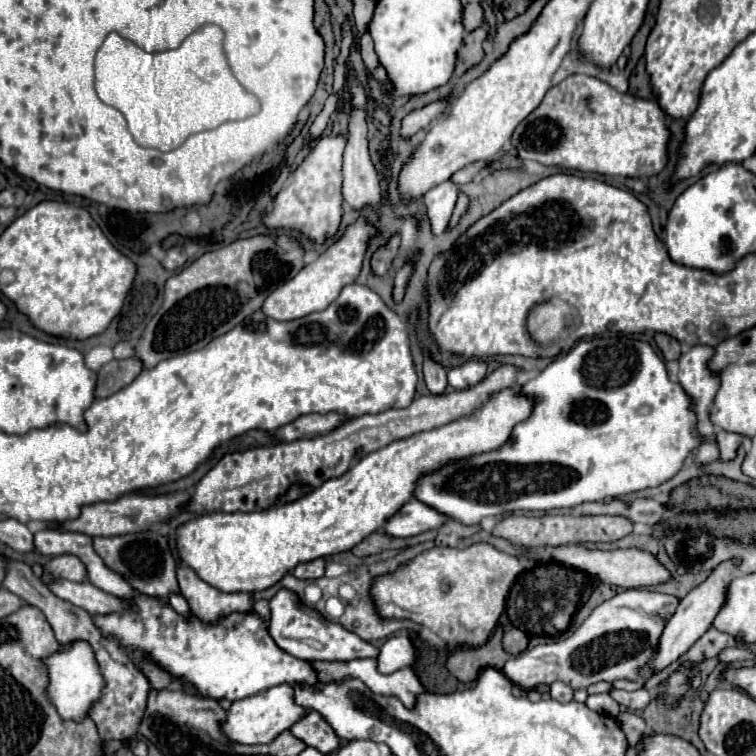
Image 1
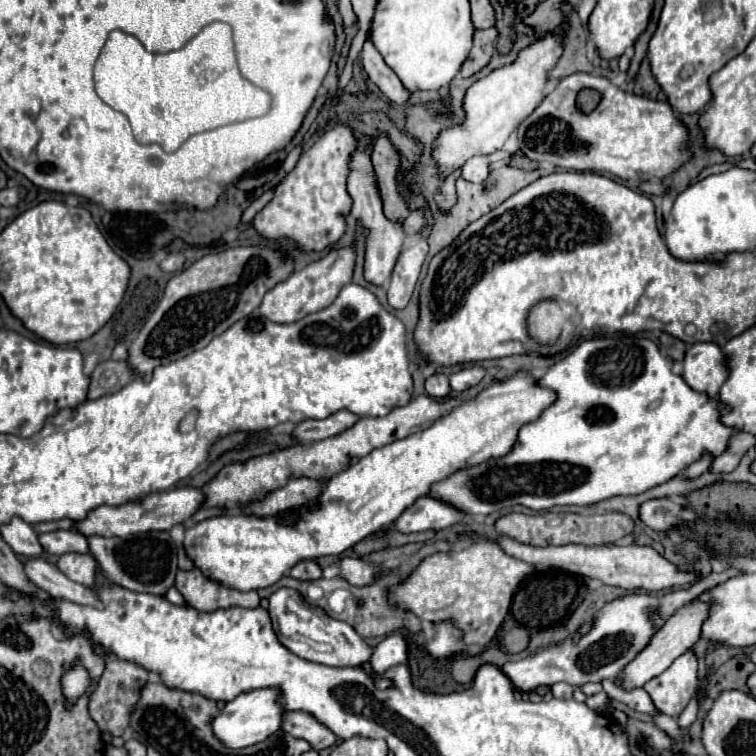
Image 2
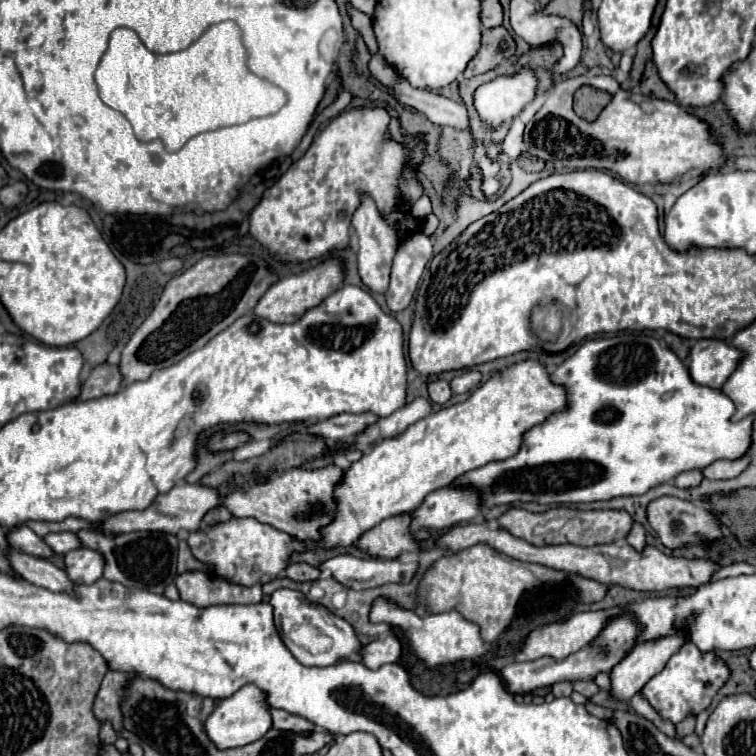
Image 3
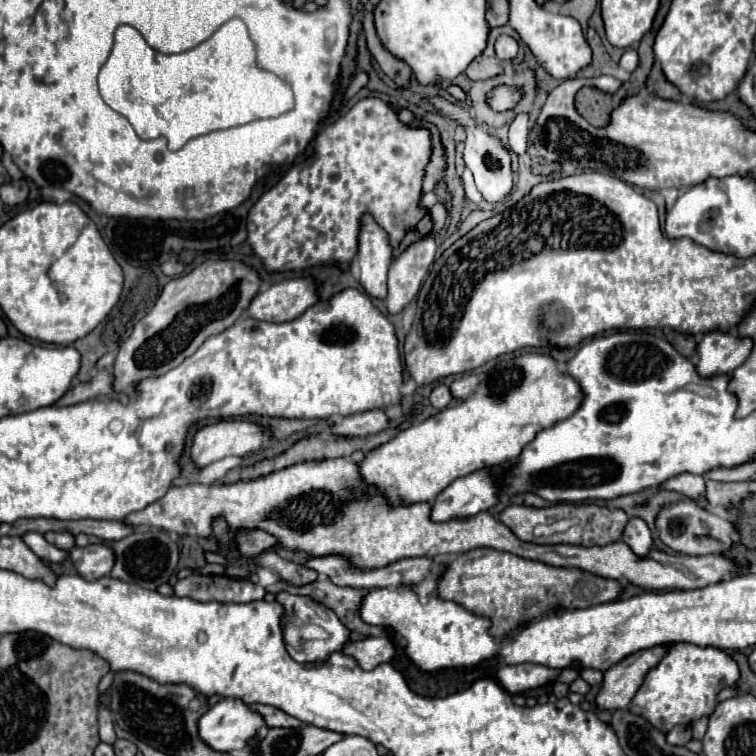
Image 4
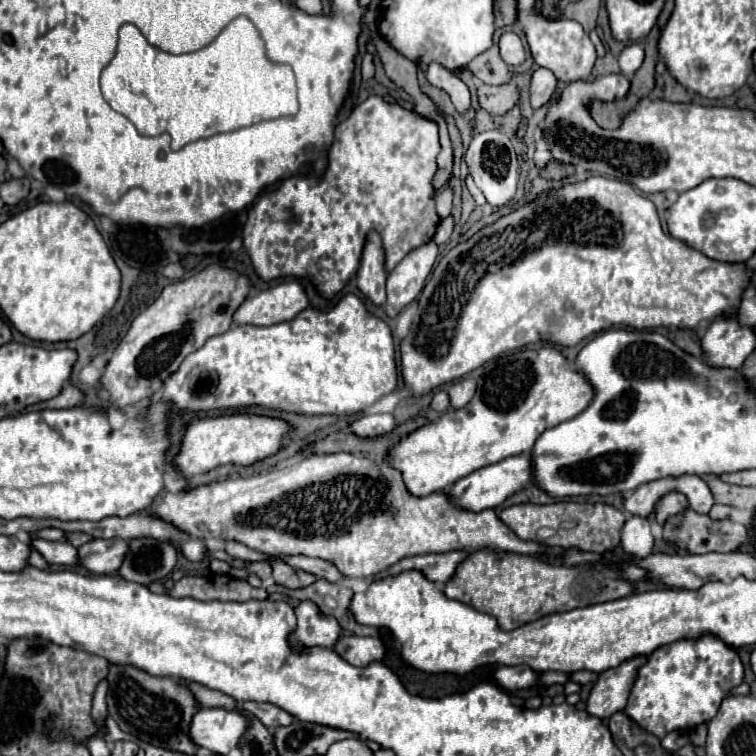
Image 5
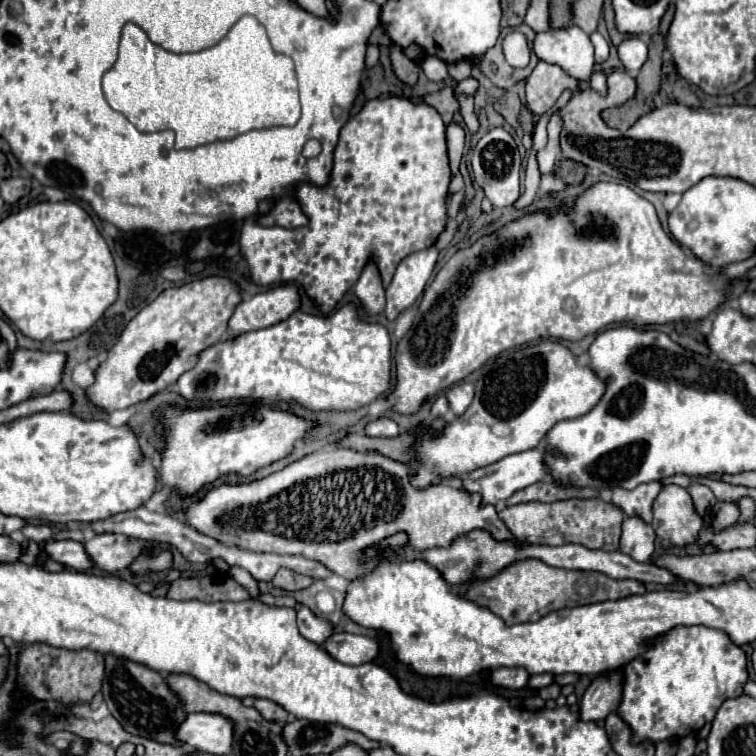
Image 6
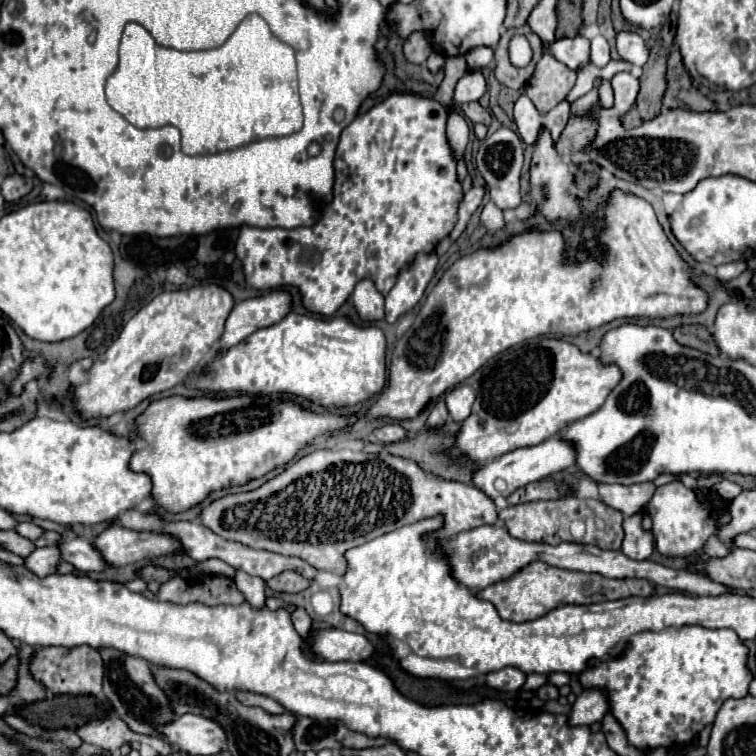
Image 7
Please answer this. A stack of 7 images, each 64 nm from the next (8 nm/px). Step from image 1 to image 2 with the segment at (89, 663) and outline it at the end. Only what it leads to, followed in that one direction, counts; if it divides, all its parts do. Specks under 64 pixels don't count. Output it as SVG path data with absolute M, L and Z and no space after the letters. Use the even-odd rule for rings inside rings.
M80 658L74 660L74 664L62 674L60 678L60 686L62 686L62 696L64 696L64 706L70 710L92 686L92 678L88 674L88 670L82 666Z

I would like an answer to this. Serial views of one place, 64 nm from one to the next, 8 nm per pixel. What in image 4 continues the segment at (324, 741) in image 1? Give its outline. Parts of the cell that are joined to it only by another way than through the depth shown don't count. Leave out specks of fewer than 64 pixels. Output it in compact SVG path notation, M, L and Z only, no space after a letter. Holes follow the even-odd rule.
M252 704L252 708L256 712L260 712L266 720L266 724L272 728L272 726L280 726L280 728L298 728L302 726L302 722L294 716L288 716L286 712L274 708L274 706L264 706L264 704Z

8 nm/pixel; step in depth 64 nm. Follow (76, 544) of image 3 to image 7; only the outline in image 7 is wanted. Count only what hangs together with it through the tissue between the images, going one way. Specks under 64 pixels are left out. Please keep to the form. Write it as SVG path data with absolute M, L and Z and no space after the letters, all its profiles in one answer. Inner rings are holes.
M22 522L22 524L16 526L16 532L20 536L24 536L24 538L28 538L28 540L34 542L34 540L38 540L44 534L44 528L40 528L40 526L32 524L32 522Z

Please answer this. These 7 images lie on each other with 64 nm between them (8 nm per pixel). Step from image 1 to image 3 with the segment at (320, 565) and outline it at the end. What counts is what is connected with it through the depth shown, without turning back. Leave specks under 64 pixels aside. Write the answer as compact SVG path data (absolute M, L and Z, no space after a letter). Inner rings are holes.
M300 562L300 564L290 564L286 568L286 576L296 580L296 582L314 582L314 580L320 578L320 570L310 566L310 564Z

